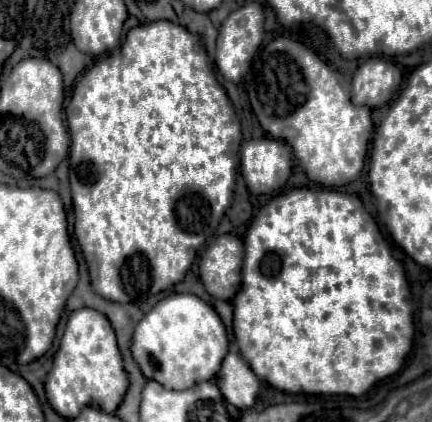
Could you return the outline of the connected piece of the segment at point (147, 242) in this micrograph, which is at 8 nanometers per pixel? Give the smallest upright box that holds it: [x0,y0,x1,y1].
[66,20,240,304]

